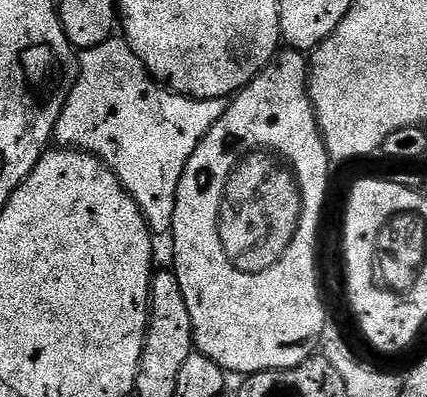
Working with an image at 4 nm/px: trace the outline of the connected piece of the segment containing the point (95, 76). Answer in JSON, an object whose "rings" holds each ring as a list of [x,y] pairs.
{"rings":[[[114,34],[106,42],[85,48],[79,53],[76,81],[66,98],[66,106],[62,106],[62,114],[58,114],[54,140],[57,145],[65,148],[97,156],[116,175],[130,198],[138,202],[142,214],[148,220],[149,230],[157,237],[167,237],[172,230],[174,202],[182,170],[186,170],[190,154],[198,150],[198,142],[202,142],[214,122],[222,118],[225,107],[224,100],[195,100],[165,88],[148,73],[128,41]]]}

